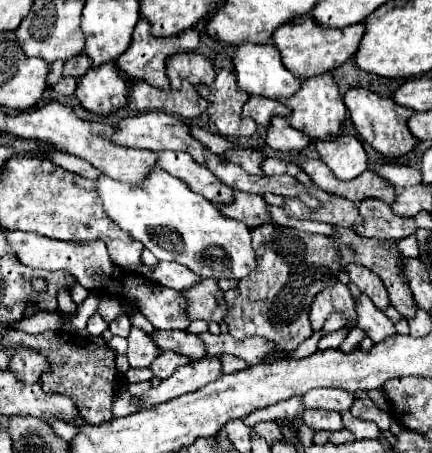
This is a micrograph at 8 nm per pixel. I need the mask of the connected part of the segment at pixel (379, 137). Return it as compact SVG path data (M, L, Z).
M352 87L346 91L344 95L344 105L348 107L348 113L350 113L350 119L358 131L358 135L370 145L374 147L378 153L386 155L386 157L400 157L404 153L408 153L416 139L414 135L410 133L406 121L414 115L412 109L406 109L406 107L400 107L398 103L394 103L392 99L384 99L368 89L358 89L358 87Z

